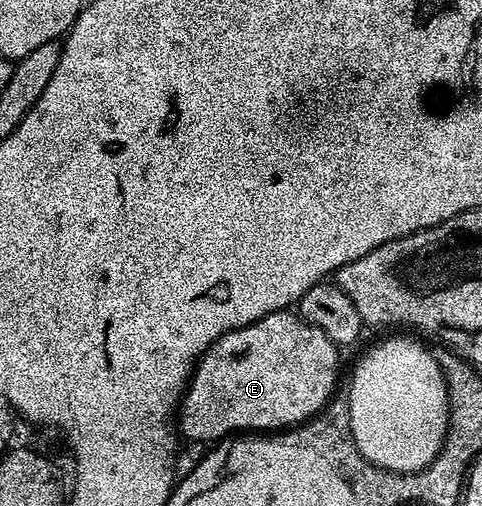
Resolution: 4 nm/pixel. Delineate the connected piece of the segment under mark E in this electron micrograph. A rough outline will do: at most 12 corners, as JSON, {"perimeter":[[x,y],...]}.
{"perimeter":[[292,310],[219,337],[182,436],[273,433],[334,398],[339,348]]}

